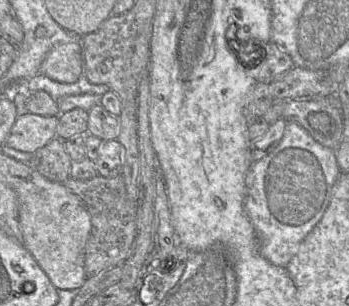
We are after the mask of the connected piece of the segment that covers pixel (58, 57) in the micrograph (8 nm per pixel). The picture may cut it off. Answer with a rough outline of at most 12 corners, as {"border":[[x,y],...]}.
{"border":[[81,38],[53,48],[39,73],[60,83],[84,75]]}

